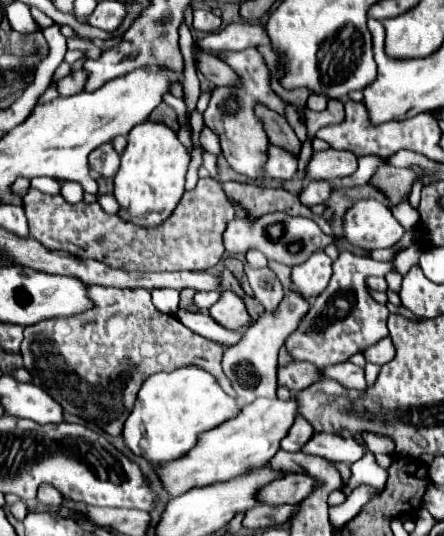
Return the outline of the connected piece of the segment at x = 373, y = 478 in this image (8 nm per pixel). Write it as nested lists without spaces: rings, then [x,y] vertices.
[[[366,450],[366,454],[364,454],[364,458],[360,458],[358,462],[354,462],[354,464],[350,466],[350,470],[352,470],[352,478],[350,478],[350,482],[348,482],[346,486],[342,486],[342,492],[344,492],[346,496],[352,492],[352,488],[354,488],[356,484],[366,482],[366,484],[370,484],[370,486],[382,488],[384,482],[386,482],[386,478],[388,478],[388,472],[376,464],[374,454],[368,452],[368,450]]]

